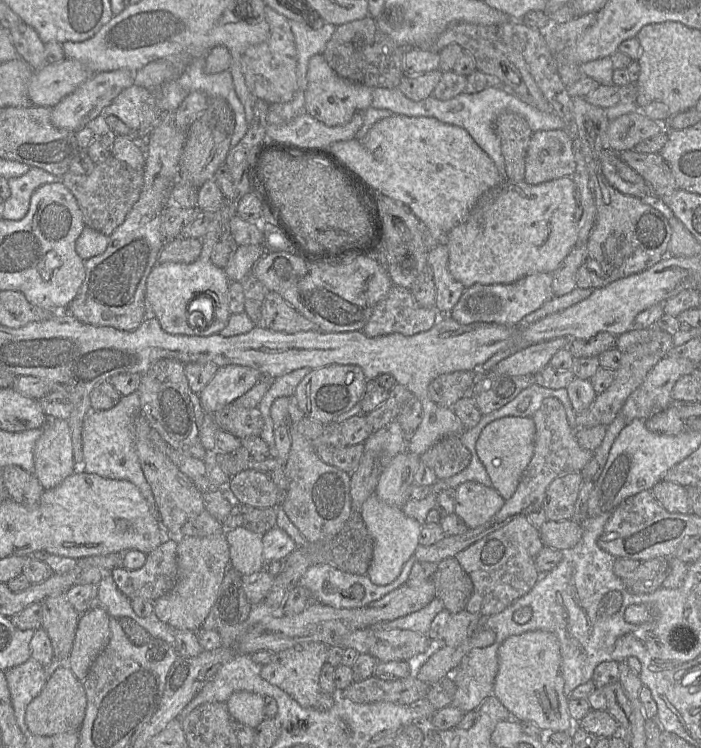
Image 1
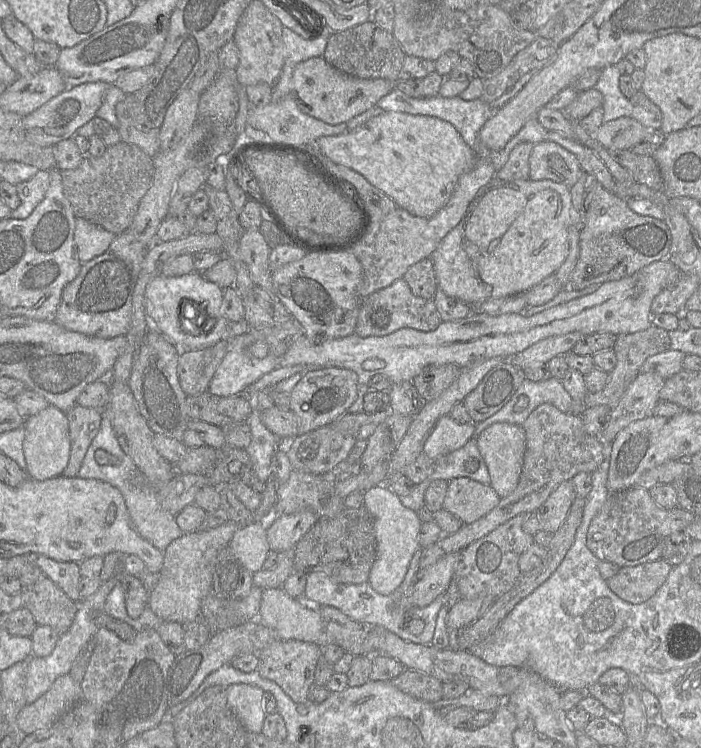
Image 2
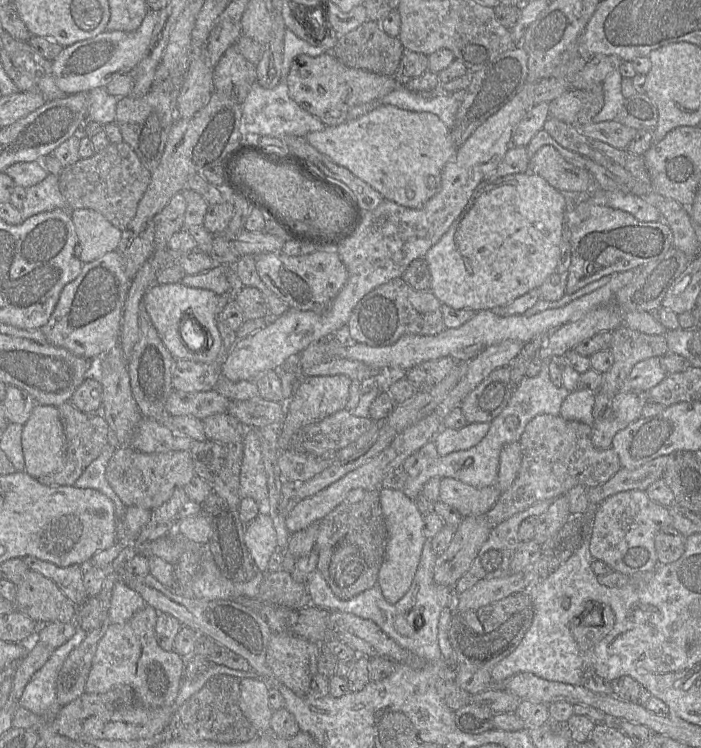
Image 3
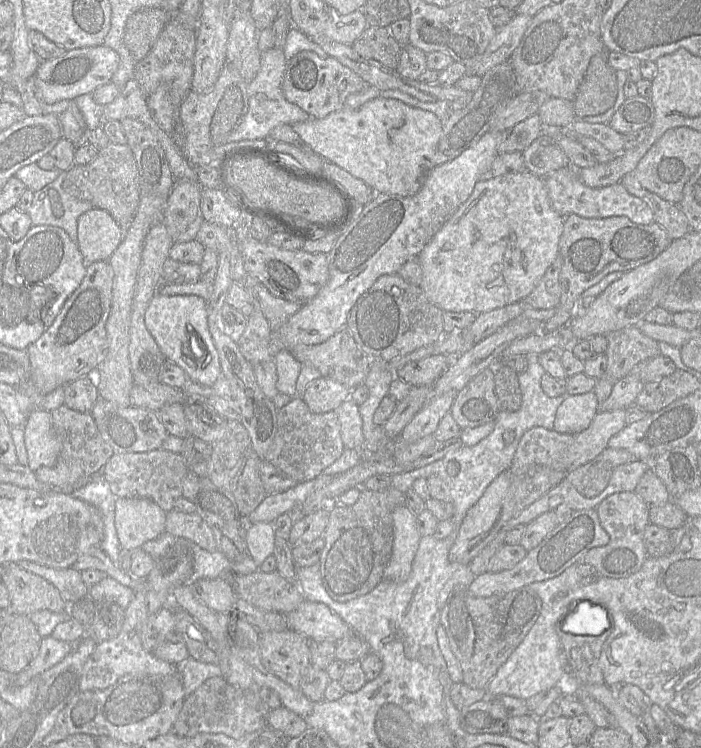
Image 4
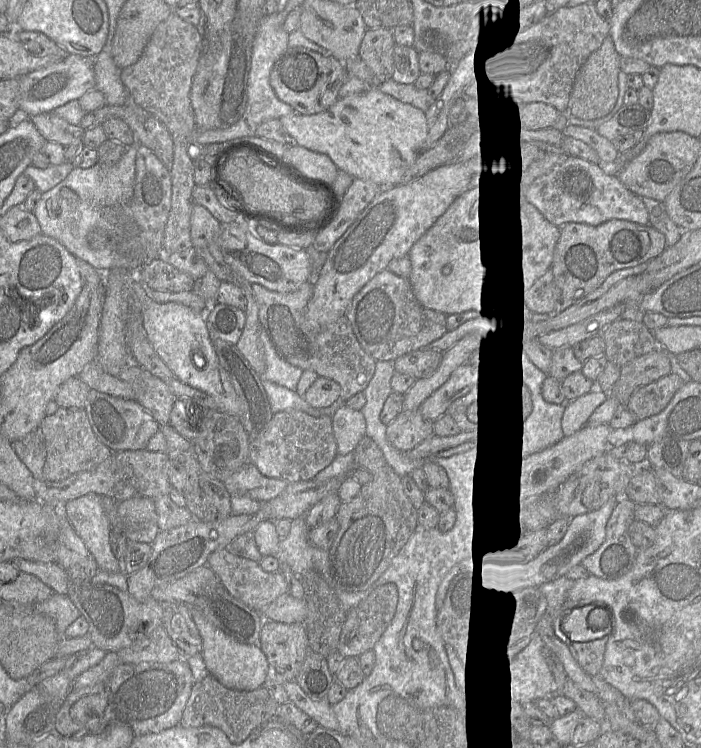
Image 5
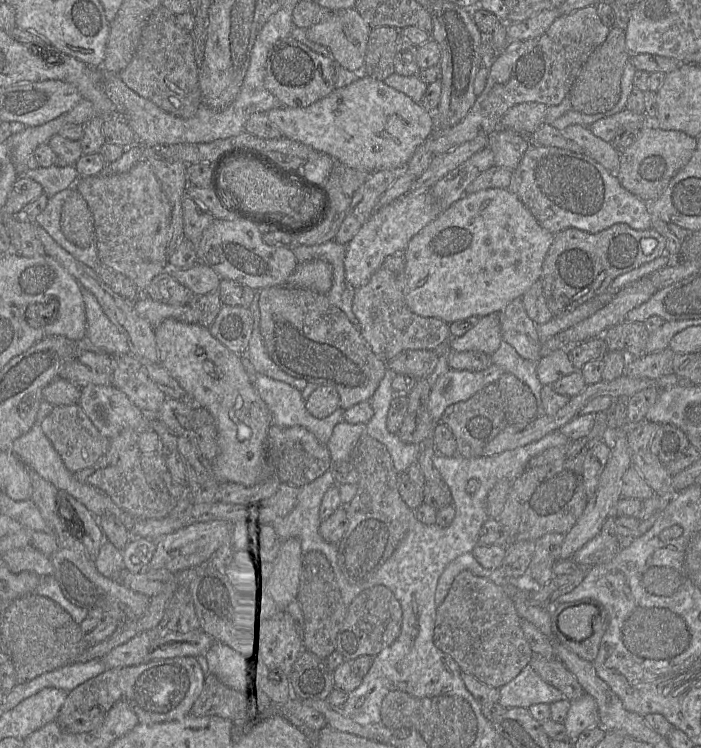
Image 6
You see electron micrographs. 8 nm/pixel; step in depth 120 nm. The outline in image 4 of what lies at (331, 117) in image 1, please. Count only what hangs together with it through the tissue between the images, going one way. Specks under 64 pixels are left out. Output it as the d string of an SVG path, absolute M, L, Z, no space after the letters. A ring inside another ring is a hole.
M301 51L286 61L282 91L287 101L300 107L311 118L322 119L344 108L346 98L361 92L367 85L358 74L336 58L321 58L313 51Z

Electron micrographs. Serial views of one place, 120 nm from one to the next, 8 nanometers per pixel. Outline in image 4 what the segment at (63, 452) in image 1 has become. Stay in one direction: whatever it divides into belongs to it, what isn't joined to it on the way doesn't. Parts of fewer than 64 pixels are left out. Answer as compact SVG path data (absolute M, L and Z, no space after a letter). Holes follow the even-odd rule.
M35 407L29 413L24 424L24 441L32 471L55 465L62 444L53 430L51 412Z

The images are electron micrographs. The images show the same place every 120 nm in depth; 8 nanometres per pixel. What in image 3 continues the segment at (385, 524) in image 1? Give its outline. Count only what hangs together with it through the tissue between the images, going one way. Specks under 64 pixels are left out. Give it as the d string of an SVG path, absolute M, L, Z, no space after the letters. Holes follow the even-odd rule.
M380 488L380 505L385 518L388 543L385 556L378 572L377 585L389 603L395 603L407 592L419 563L421 546L426 541L421 533L422 517L414 501L401 490Z

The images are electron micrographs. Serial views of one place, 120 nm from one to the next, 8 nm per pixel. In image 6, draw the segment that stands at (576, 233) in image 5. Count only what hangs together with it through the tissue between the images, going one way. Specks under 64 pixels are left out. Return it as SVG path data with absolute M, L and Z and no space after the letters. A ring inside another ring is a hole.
M624 223L592 234L567 228L555 234L541 273L543 294L553 316L572 312L582 303L607 292L612 281L666 252L667 240L655 229L636 230Z

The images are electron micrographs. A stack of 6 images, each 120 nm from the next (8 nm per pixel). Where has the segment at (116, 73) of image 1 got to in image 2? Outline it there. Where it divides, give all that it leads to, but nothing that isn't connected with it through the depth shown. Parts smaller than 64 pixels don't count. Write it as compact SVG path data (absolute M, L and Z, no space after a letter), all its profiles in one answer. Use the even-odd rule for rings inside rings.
M88 82L67 88L31 114L23 117L22 125L25 139L41 147L54 146L60 141L73 139L80 127L96 117L96 112L100 108L104 94L110 85L113 84Z

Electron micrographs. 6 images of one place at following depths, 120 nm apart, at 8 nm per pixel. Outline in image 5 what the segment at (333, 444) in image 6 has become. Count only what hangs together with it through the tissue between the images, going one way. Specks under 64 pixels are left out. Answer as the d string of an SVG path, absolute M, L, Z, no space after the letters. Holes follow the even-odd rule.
M340 404L332 416L332 430L337 444L337 455L343 456L352 454L365 436L366 422L361 411Z

